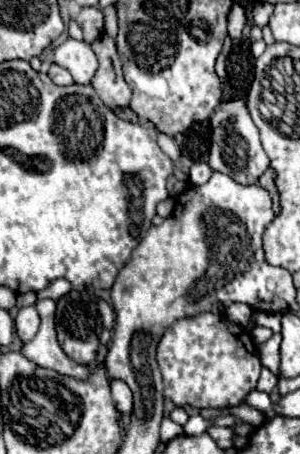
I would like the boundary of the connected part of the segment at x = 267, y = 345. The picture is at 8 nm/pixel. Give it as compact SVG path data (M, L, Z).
M274 333L268 341L264 341L258 349L258 357L260 357L260 363L270 369L274 375L278 375L278 345L282 341L282 335L280 333Z

